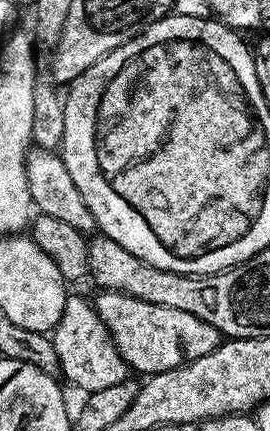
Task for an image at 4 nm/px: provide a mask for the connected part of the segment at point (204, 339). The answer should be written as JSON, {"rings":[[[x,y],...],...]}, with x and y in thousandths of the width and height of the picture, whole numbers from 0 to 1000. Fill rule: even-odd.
{"rings":[[[374,673],[356,682],[359,689],[341,689],[341,710],[404,768],[433,817],[489,861],[496,854],[507,863],[563,868],[633,858],[693,835],[752,831],[752,821],[781,821],[781,812],[819,800],[819,773],[796,766],[796,756],[722,738],[722,729],[633,719],[633,710],[574,710],[452,677]]]}

